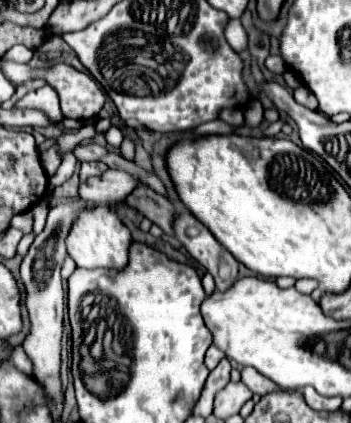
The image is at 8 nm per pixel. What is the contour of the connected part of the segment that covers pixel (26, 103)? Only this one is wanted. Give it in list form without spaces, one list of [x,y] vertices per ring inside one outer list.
[[[48,84],[38,88],[35,92],[26,94],[16,106],[18,108],[38,108],[38,110],[44,110],[54,124],[58,124],[62,120],[62,112],[60,112],[60,106],[58,106],[58,94]]]

